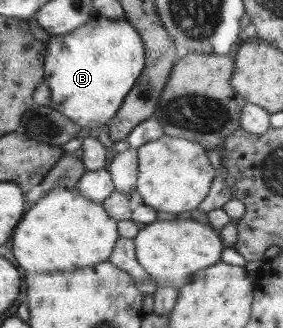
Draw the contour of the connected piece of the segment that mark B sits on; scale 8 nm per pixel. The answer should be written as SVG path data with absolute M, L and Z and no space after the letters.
M90 17L80 27L64 35L52 35L46 46L46 85L51 91L49 107L63 113L75 124L91 130L107 124L116 115L126 94L132 89L145 66L144 42L126 19Z

